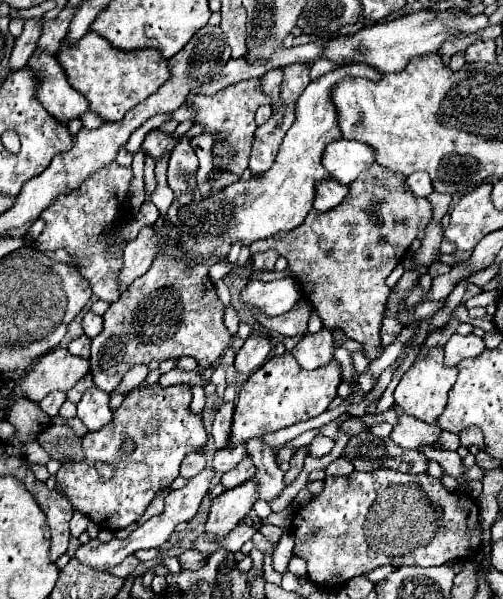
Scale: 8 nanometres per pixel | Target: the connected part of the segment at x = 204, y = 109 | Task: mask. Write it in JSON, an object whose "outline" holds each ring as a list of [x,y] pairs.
{"outline":[[[250,78],[250,80],[242,80],[236,82],[232,86],[226,86],[222,90],[218,90],[212,96],[204,96],[204,94],[196,94],[192,98],[190,108],[194,110],[192,122],[194,124],[202,124],[204,132],[214,132],[216,134],[216,142],[228,142],[232,146],[232,158],[224,164],[216,162],[216,166],[220,170],[226,170],[230,174],[242,176],[242,172],[248,168],[248,156],[250,156],[250,148],[252,148],[252,138],[254,138],[254,130],[256,130],[256,122],[254,122],[254,114],[260,106],[270,105],[272,100],[268,94],[262,92],[260,86],[260,78]]]}

